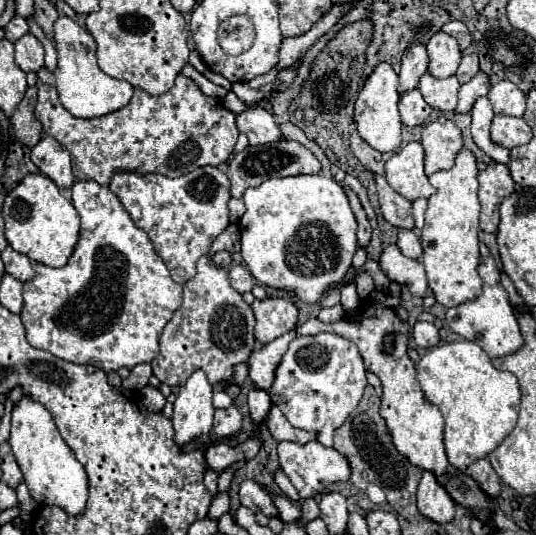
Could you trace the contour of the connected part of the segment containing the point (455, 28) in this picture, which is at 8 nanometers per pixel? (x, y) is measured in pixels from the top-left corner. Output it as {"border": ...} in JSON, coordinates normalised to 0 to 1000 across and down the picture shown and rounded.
{"border":[[[841,37],[841,41],[834,41],[823,56],[826,56],[830,64],[845,67],[845,71],[856,79],[860,97],[864,97],[868,90],[875,90],[875,82],[879,82],[879,64],[875,64],[875,56],[871,56],[871,49],[868,49],[864,41],[856,41],[856,37]]]}

